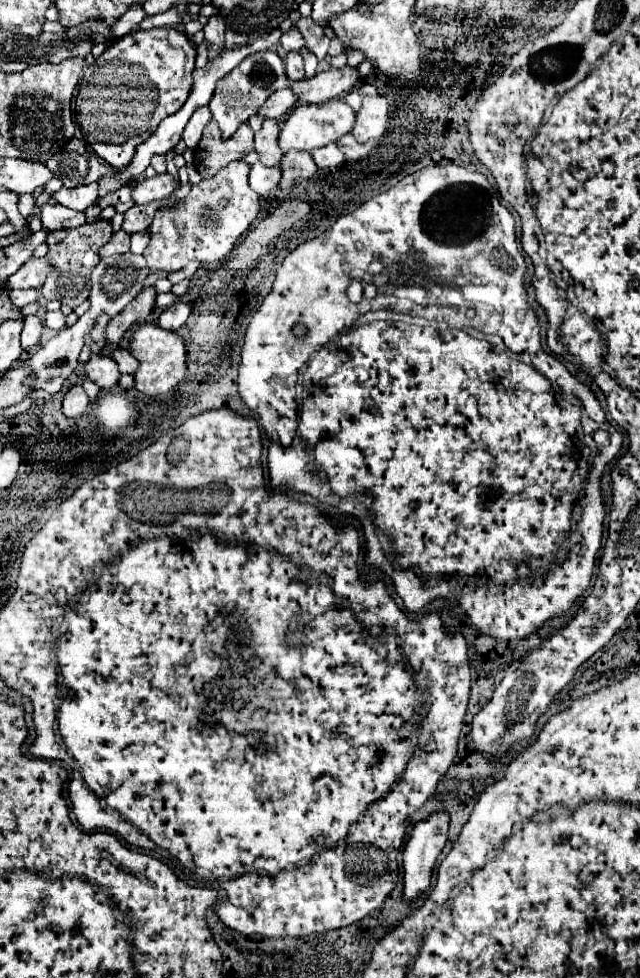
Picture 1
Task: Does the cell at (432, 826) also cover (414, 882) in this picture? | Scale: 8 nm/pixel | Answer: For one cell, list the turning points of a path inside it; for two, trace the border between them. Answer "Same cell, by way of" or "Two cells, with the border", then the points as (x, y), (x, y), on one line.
Same cell, by way of (414, 858)

